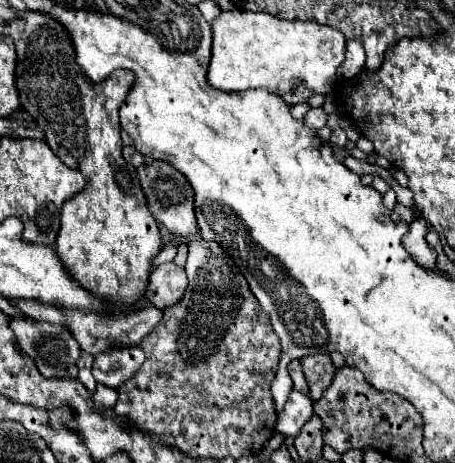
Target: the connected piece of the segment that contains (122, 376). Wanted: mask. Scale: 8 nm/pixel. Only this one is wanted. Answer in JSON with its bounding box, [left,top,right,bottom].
[92,347,144,389]

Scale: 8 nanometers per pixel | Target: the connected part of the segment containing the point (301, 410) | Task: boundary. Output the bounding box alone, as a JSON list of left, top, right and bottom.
[276,389,312,437]

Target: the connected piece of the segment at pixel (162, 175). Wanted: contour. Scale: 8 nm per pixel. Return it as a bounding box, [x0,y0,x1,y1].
[138,161,198,235]

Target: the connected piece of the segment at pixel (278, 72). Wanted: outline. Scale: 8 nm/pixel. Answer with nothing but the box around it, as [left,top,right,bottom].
[208,9,346,105]

